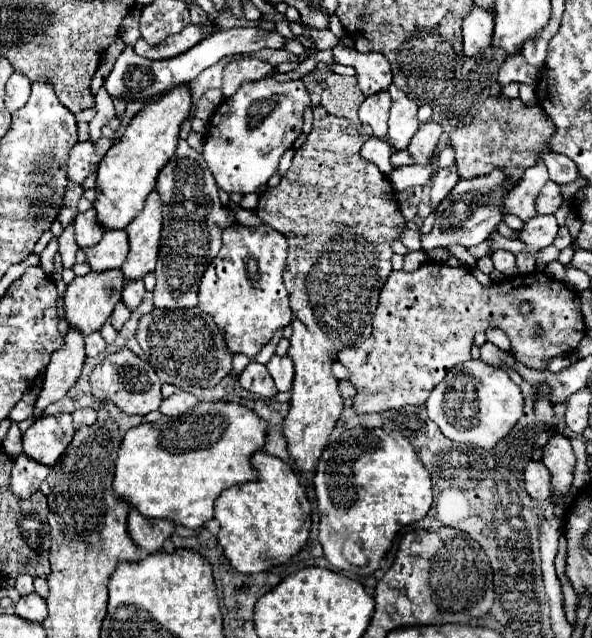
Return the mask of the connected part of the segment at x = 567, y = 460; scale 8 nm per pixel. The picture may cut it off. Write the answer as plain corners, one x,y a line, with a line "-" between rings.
554,435
548,445
544,447
542,463
552,473
552,491
554,493
570,493
572,491
572,477
574,477
574,465
576,457
572,451
570,441
564,435

